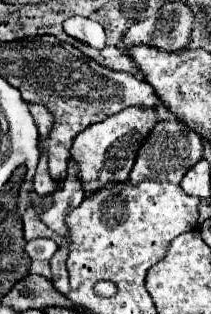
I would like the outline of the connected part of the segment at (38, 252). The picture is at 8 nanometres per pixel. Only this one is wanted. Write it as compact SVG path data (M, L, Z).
M38 238L26 243L26 254L32 260L50 260L58 250L57 244L47 238Z

